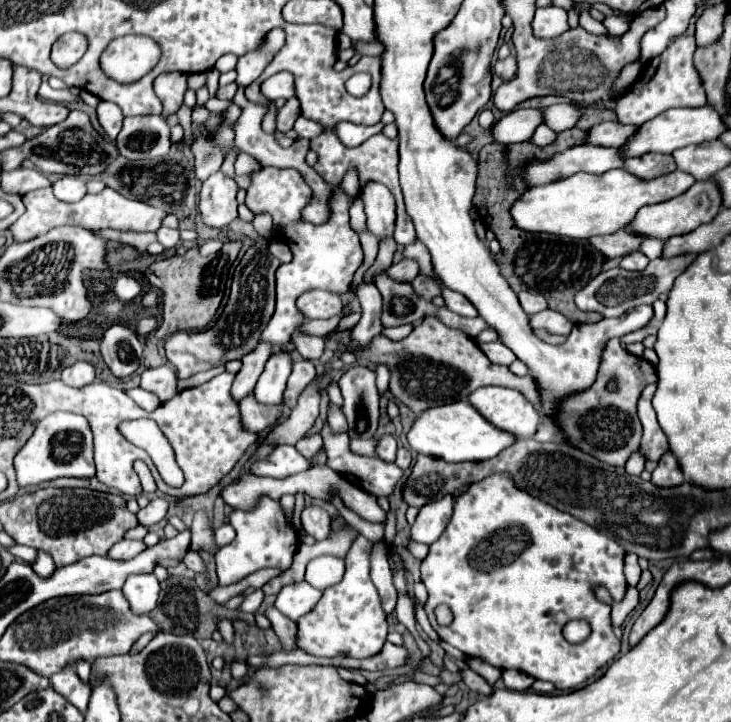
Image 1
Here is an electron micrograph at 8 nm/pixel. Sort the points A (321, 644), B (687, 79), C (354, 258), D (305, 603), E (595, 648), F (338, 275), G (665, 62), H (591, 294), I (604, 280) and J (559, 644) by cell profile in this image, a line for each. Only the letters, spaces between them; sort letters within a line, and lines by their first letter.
A
B G
C F
D
E J
H I

